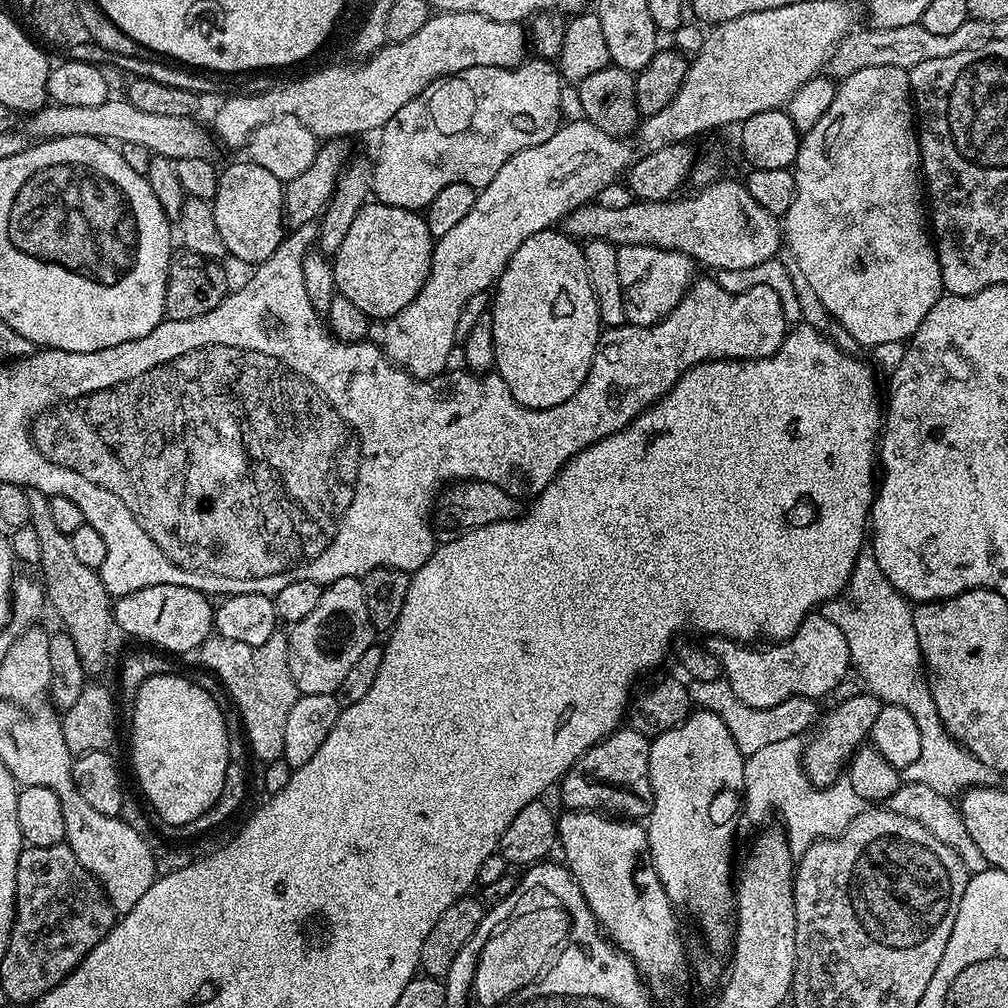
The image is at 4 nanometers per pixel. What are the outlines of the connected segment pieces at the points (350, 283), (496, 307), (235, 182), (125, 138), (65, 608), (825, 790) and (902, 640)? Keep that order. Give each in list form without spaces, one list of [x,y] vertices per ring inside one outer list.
[[[369,202],[358,210],[342,246],[338,246],[331,257],[336,291],[339,295],[350,298],[350,302],[354,302],[354,306],[358,306],[358,310],[362,310],[369,321],[387,322],[394,314],[406,310],[406,306],[414,302],[418,290],[422,290],[432,269],[433,247],[434,237],[428,229],[427,219],[419,211]]]
[[[560,230],[530,234],[530,238],[526,238],[526,242],[522,242],[522,246],[518,246],[518,250],[514,250],[510,262],[502,270],[500,279],[494,285],[495,292],[496,297],[493,295],[490,300],[494,368],[500,377],[500,382],[508,387],[509,397],[527,408],[549,408],[550,406],[558,406],[562,402],[566,402],[566,398],[570,398],[574,394],[574,390],[578,390],[578,386],[582,386],[582,382],[586,382],[586,374],[590,370],[590,362],[596,353],[596,347],[600,341],[600,333],[602,331],[596,291],[590,286],[590,278],[586,274],[586,258],[584,257],[583,247],[573,240],[571,236]]]
[[[243,159],[220,172],[218,190],[210,203],[227,255],[237,256],[242,263],[255,266],[271,258],[284,241],[284,184],[274,178],[270,170],[262,170],[262,166],[253,164],[251,159]]]
[[[110,98],[102,106],[66,106],[65,104],[45,106],[31,113],[27,120],[26,132],[32,138],[41,140],[58,136],[93,136],[99,140],[120,144],[138,142],[138,146],[146,146],[153,154],[175,161],[182,158],[206,160],[215,157],[216,148],[218,149],[213,133],[207,127],[204,129],[199,124],[199,119],[191,116],[170,118],[159,114],[145,114],[127,98],[120,98],[120,100]]]
[[[27,489],[30,498],[30,524],[38,530],[38,539],[42,558],[38,565],[44,571],[43,589],[47,603],[56,607],[56,616],[61,620],[68,636],[82,658],[85,673],[100,672],[108,660],[108,635],[114,632],[114,600],[108,595],[106,586],[100,580],[95,568],[86,566],[74,555],[74,546],[70,546],[70,536],[58,530],[54,517],[50,514],[50,502],[38,490]]]
[[[794,736],[748,754],[744,762],[743,815],[764,820],[771,808],[780,815],[779,823],[793,857],[799,858],[814,842],[841,836],[862,810],[862,801],[854,794],[854,786],[850,786],[847,778],[823,786],[811,784],[802,763],[801,737]]]
[[[861,550],[858,554],[854,570],[848,579],[848,585],[853,584],[856,584],[856,596],[872,596],[872,600],[860,600],[856,608],[844,608],[844,612],[836,616],[836,620],[844,620],[844,628],[852,628],[852,632],[845,634],[846,642],[849,643],[851,667],[860,671],[860,676],[868,687],[865,689],[871,695],[878,697],[884,704],[902,706],[902,710],[907,710],[914,718],[914,722],[918,722],[918,731],[922,733],[922,754],[918,754],[915,762],[910,762],[910,766],[902,769],[903,779],[909,784],[931,786],[933,790],[938,790],[938,794],[951,797],[969,788],[995,785],[997,783],[995,780],[998,780],[997,772],[990,770],[990,766],[978,762],[978,758],[949,736],[941,724],[938,706],[934,706],[934,694],[930,694],[924,657],[920,655],[920,644],[916,640],[916,631],[912,625],[913,609],[909,601],[896,592],[894,586],[890,586],[886,574],[882,574],[882,566],[878,566],[878,558],[874,558],[871,550]]]

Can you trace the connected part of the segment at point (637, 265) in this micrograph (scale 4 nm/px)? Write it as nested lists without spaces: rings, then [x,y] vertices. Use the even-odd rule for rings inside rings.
[[[621,244],[616,253],[625,321],[638,328],[649,328],[659,320],[665,320],[688,293],[688,286],[694,279],[694,261],[681,252],[646,244]]]

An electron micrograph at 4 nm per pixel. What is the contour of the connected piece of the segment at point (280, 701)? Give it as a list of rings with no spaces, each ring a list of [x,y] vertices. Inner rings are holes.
[[[276,631],[273,636],[266,638],[262,646],[251,648],[246,642],[230,642],[218,634],[213,634],[200,643],[198,657],[224,683],[226,691],[232,695],[235,711],[239,712],[242,721],[242,731],[246,737],[246,743],[253,757],[271,762],[281,759],[284,755],[284,741],[286,731],[286,718],[290,715],[290,706],[294,706],[298,695],[296,683],[290,674],[290,662],[288,661],[288,637],[283,631]]]

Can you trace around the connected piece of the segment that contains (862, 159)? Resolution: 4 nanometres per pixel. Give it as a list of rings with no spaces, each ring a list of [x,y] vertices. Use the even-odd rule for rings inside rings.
[[[866,66],[858,74],[850,74],[839,81],[834,102],[830,110],[814,122],[810,131],[803,133],[800,149],[794,165],[796,173],[796,197],[790,202],[790,210],[782,217],[782,236],[786,248],[798,258],[799,268],[806,274],[810,287],[815,291],[822,306],[831,319],[841,324],[854,339],[868,348],[879,344],[896,344],[911,340],[912,335],[922,326],[922,318],[930,314],[930,306],[945,295],[940,269],[940,257],[936,255],[933,233],[930,231],[930,220],[926,215],[926,192],[922,187],[922,169],[920,167],[920,138],[917,125],[914,123],[914,101],[908,87],[908,73],[898,66]]]

